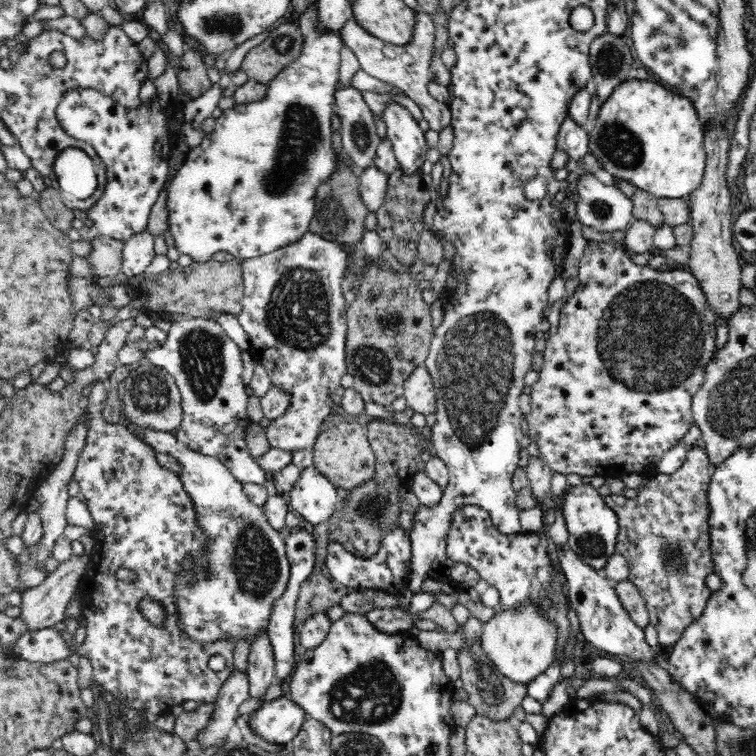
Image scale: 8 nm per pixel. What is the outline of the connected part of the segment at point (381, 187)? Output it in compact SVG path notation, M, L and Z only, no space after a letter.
M374 167L357 171L359 179L359 196L368 212L376 213L384 204L385 193L387 192L387 175L381 174Z

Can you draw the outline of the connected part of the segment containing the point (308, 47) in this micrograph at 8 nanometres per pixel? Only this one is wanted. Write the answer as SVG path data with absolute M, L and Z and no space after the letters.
M316 4L312 5L307 11L304 11L299 16L298 26L300 32L302 33L304 44L302 52L300 56L297 57L296 60L293 60L284 68L284 70L280 70L269 83L267 83L268 88L266 90L266 96L264 96L264 100L256 101L255 103L250 104L236 104L232 108L226 109L222 111L220 117L216 118L216 122L214 122L214 128L212 132L207 133L207 136L204 138L203 142L197 146L189 148L189 152L186 156L185 162L180 166L180 169L176 172L173 179L170 181L170 184L167 188L167 200L166 200L166 210L168 210L168 225L170 233L172 233L172 238L174 239L173 246L178 250L178 252L182 254L187 254L192 258L192 262L196 261L196 263L207 263L212 256L219 252L226 252L228 254L233 254L238 259L251 259L257 256L262 256L269 252L274 252L279 248L284 248L286 245L296 244L296 241L302 240L306 234L309 232L310 224L315 216L315 208L316 208L316 196L318 194L318 187L322 186L322 184L326 184L328 180L332 178L332 175L336 174L336 168L338 168L338 158L336 157L335 150L332 148L332 129L330 127L332 116L334 116L334 106L335 106L335 94L336 94L336 82L338 82L338 68L340 68L340 48L343 46L343 42L341 39L341 35L339 33L332 33L332 31L318 31L316 27Z

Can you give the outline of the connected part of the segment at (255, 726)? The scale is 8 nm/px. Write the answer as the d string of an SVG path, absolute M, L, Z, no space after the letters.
M279 697L264 702L260 710L249 718L249 726L266 741L276 745L285 745L299 732L309 716L294 701Z

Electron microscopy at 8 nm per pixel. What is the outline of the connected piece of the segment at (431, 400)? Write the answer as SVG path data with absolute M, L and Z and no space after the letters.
M416 366L403 384L403 394L408 406L420 414L436 412L436 393L427 367Z

